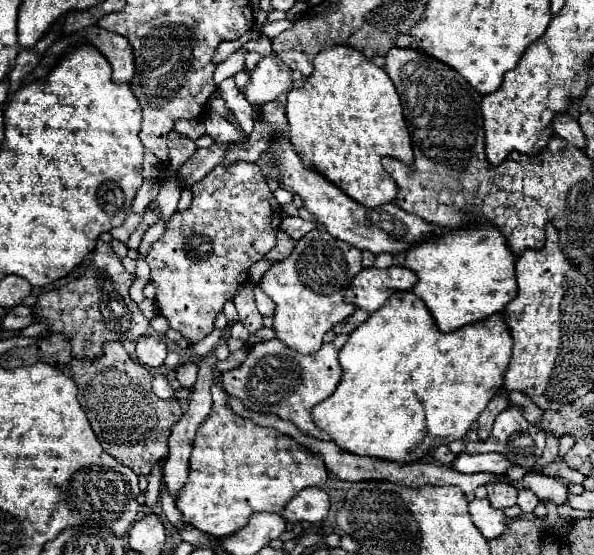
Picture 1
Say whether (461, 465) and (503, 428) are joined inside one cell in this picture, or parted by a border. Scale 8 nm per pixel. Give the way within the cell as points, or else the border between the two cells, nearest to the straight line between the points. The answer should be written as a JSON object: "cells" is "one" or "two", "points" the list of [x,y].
{"cells":"two","points":[[463,453],[480,454],[498,452],[499,454],[504,454],[505,456],[507,456],[507,458],[511,459],[511,462],[514,462],[518,465]]}

